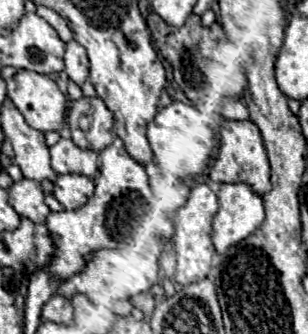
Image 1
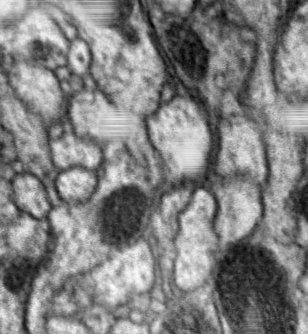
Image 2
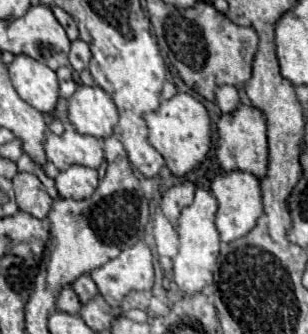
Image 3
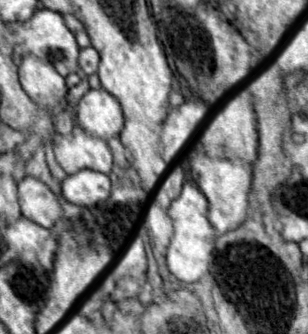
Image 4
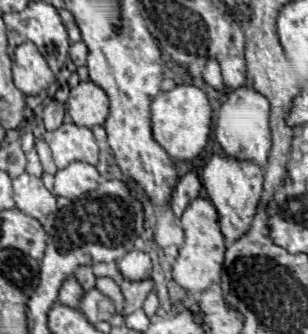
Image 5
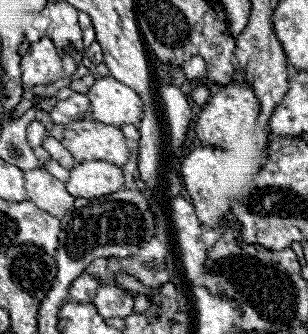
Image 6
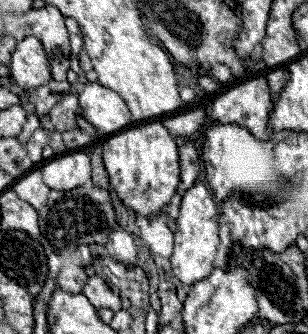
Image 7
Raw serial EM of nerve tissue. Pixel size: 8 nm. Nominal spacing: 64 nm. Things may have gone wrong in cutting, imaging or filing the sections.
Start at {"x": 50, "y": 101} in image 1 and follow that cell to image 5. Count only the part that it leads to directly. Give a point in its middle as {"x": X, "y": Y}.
{"x": 31, "y": 72}

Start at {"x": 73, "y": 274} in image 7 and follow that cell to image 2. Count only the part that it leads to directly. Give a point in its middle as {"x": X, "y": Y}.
{"x": 63, "y": 304}

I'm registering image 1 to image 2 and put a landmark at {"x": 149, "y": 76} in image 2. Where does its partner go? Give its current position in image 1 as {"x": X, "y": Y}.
{"x": 147, "y": 80}

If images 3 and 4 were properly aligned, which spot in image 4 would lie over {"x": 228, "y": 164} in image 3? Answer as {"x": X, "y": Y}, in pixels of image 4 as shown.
{"x": 213, "y": 154}

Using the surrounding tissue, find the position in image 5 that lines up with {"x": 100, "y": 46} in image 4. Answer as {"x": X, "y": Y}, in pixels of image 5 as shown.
{"x": 89, "y": 40}

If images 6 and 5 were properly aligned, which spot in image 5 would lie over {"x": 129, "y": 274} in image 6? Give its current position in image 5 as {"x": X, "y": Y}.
{"x": 115, "y": 276}

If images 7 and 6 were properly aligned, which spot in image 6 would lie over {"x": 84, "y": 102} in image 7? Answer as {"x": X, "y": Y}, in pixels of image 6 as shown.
{"x": 94, "y": 94}

